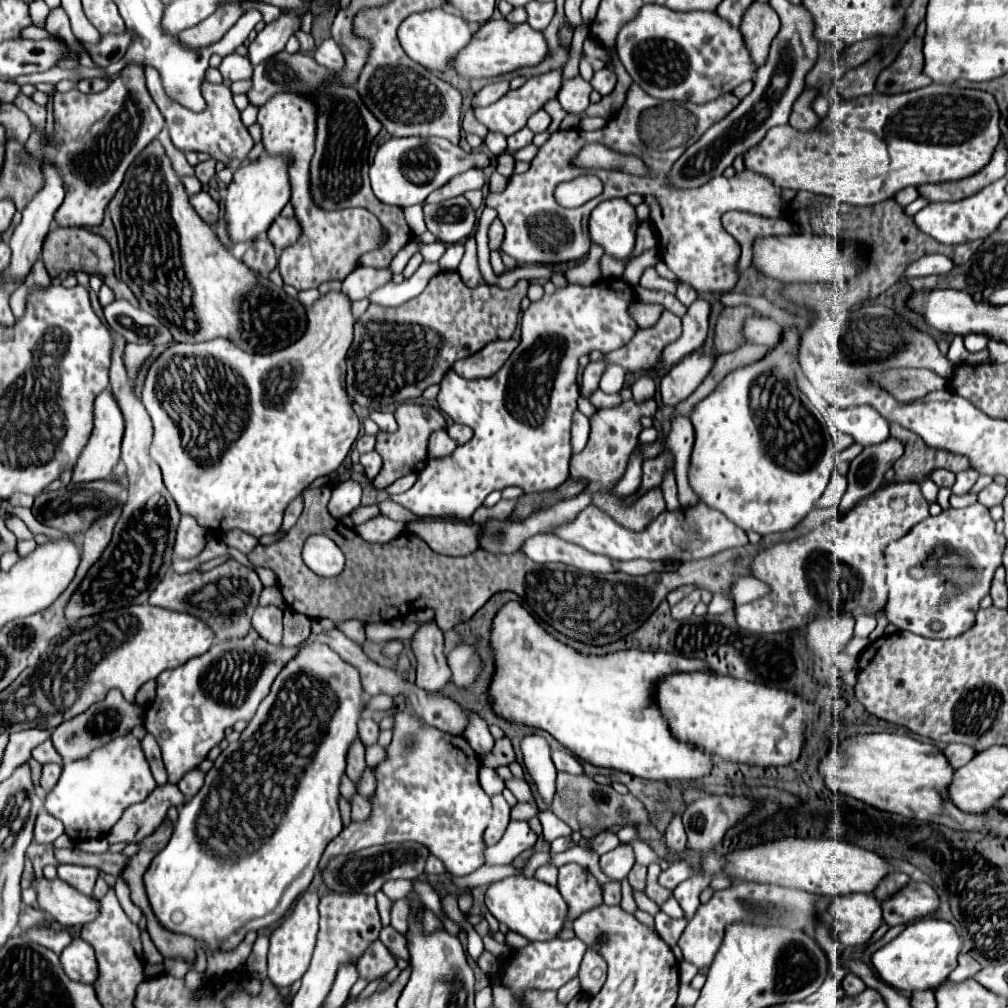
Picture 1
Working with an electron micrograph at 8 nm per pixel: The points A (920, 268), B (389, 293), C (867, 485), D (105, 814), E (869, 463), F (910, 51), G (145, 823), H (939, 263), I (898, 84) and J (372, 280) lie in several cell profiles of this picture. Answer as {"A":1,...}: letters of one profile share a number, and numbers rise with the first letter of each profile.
{"A":1,"B":2,"C":3,"D":4,"E":3,"F":5,"G":6,"H":1,"I":5,"J":7}

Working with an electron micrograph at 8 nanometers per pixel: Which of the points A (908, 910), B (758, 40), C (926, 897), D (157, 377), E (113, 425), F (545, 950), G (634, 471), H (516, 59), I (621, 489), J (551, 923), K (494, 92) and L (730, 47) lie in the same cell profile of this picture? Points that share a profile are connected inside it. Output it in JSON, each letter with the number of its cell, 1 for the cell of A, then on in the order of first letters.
{"A":1,"B":2,"C":1,"D":3,"E":4,"F":5,"G":6,"H":7,"I":6,"J":8,"K":9,"L":10}

